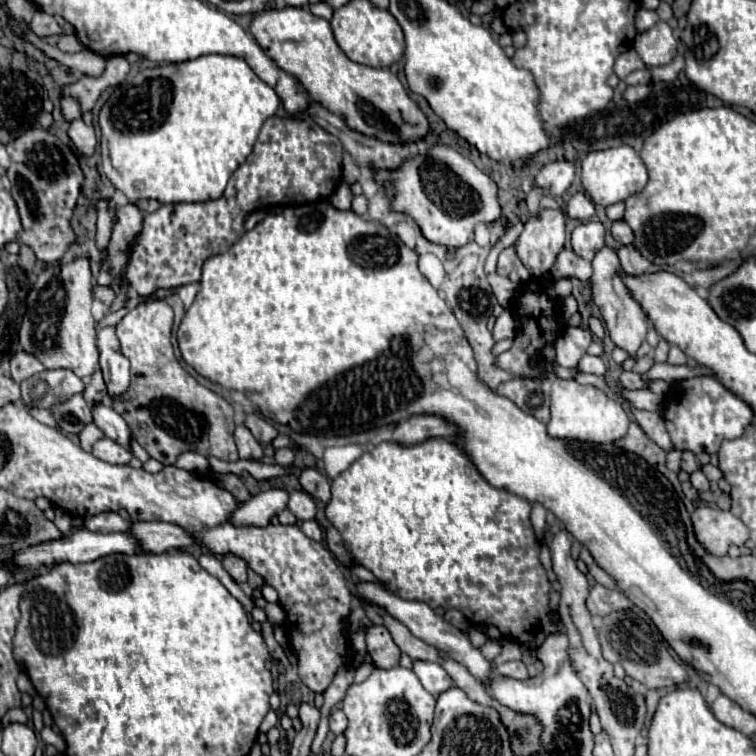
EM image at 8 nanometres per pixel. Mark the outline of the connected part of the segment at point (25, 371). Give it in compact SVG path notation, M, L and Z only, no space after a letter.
M18 351L14 355L14 359L10 361L10 377L16 383L22 383L24 379L40 373L44 367L42 363L38 363L38 359L34 359L34 355L26 355L24 351Z

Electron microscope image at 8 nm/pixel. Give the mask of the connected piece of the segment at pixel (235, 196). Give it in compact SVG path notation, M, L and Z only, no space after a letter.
M270 117L258 135L254 151L248 159L234 171L230 187L227 187L220 199L206 203L174 203L162 205L158 211L148 213L142 221L142 231L128 247L128 263L124 271L126 283L142 297L150 297L158 289L178 289L188 283L200 281L202 263L218 253L226 253L238 237L244 233L246 215L262 205L288 205L288 203L304 203L328 199L342 181L342 143L338 137L324 131L316 121L308 119L292 119L292 117Z

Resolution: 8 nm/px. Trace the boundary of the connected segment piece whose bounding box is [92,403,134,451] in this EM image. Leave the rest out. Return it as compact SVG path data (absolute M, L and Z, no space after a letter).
M98 403L94 409L94 423L98 425L98 429L112 441L116 441L118 445L126 447L130 451L130 441L134 439L132 437L132 431L128 427L128 423L122 419L122 415L118 415L112 407L106 407L102 403Z

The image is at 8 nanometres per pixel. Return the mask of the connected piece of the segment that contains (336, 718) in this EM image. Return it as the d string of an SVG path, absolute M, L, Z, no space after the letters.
M334 709L332 715L330 715L330 731L334 735L340 735L340 733L344 733L346 725L348 725L348 719L346 719L344 711L342 709Z

